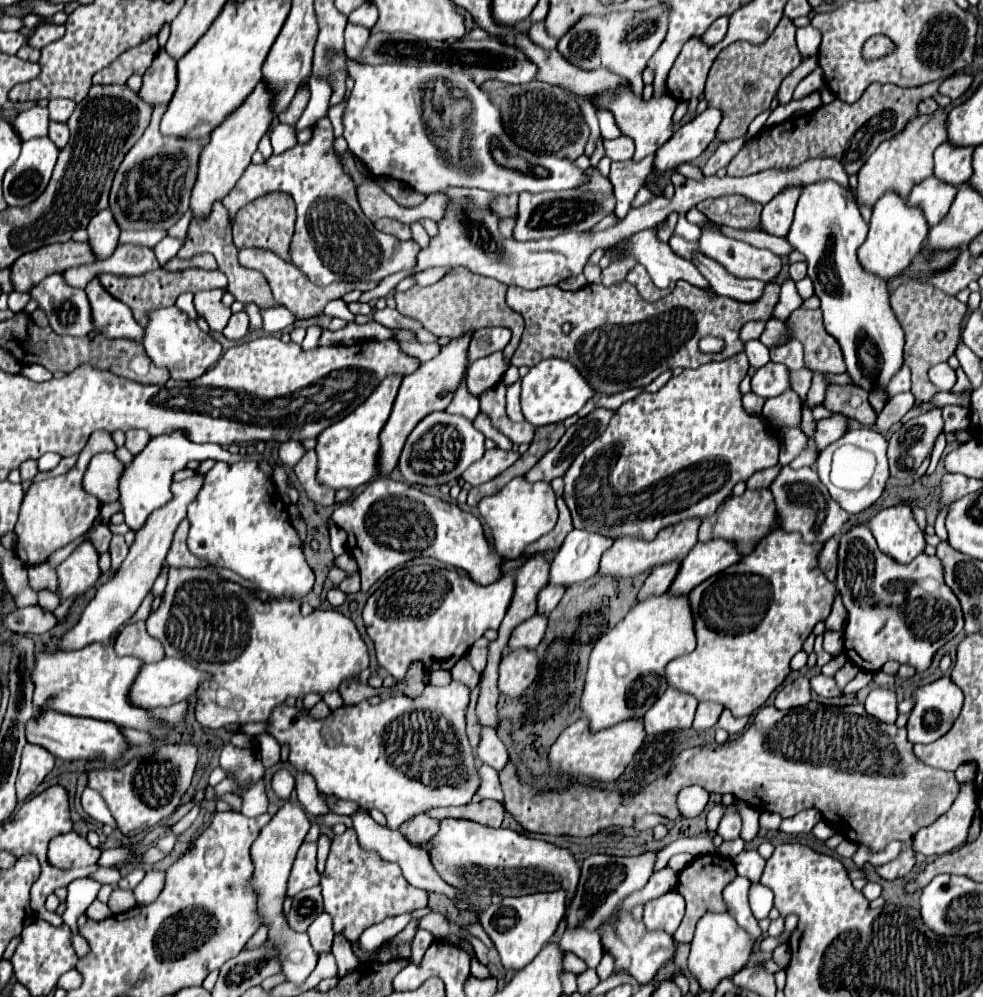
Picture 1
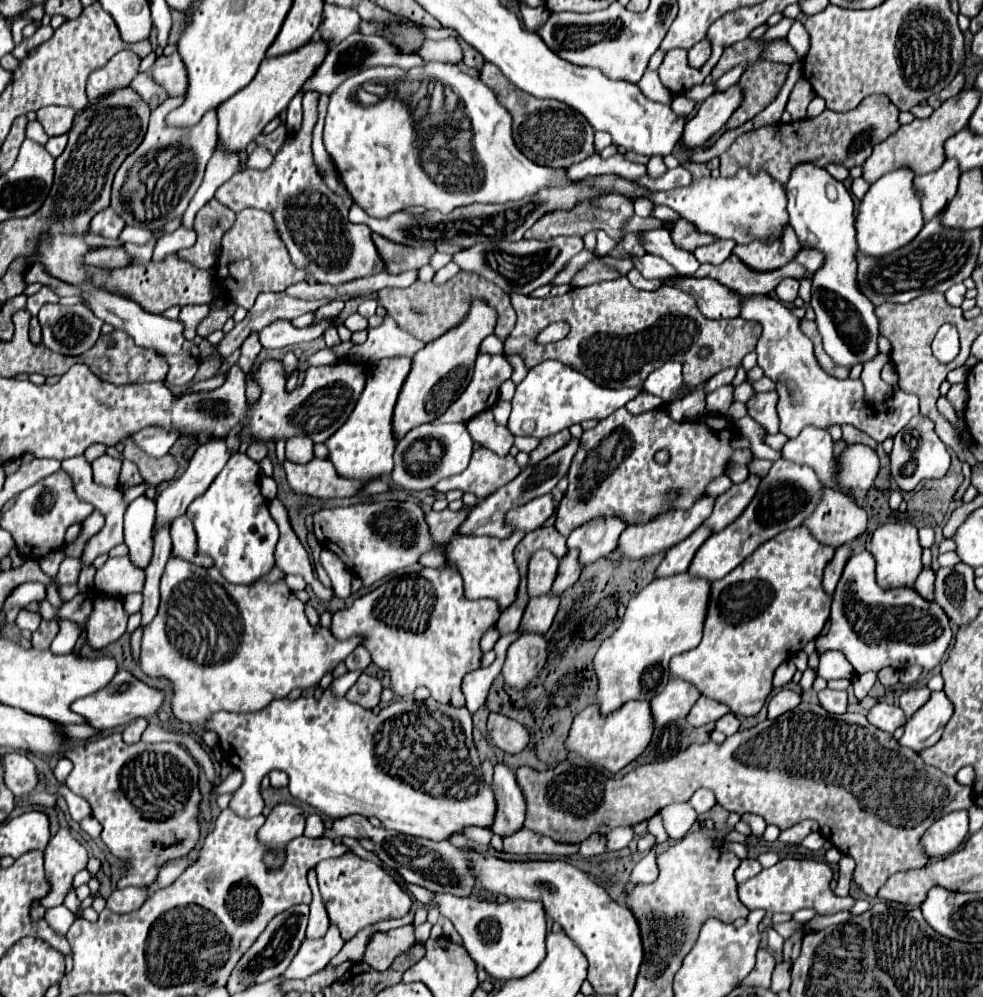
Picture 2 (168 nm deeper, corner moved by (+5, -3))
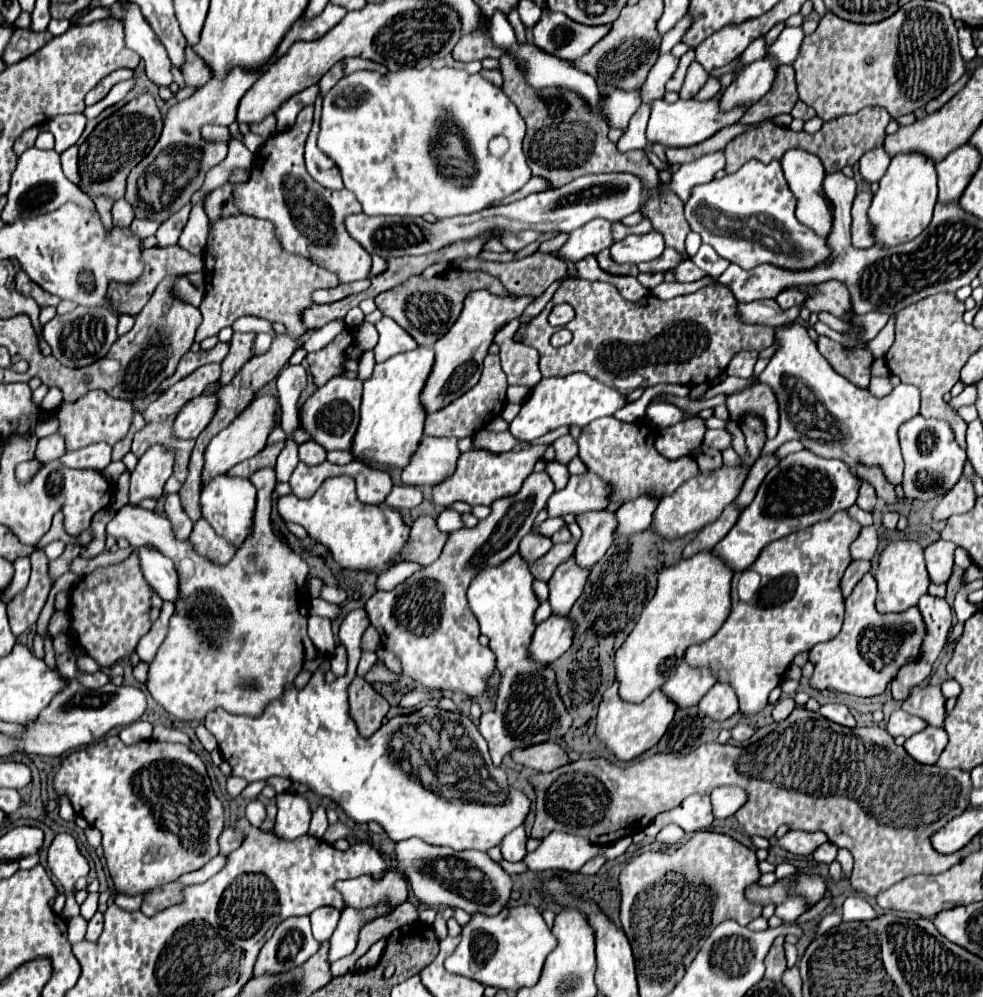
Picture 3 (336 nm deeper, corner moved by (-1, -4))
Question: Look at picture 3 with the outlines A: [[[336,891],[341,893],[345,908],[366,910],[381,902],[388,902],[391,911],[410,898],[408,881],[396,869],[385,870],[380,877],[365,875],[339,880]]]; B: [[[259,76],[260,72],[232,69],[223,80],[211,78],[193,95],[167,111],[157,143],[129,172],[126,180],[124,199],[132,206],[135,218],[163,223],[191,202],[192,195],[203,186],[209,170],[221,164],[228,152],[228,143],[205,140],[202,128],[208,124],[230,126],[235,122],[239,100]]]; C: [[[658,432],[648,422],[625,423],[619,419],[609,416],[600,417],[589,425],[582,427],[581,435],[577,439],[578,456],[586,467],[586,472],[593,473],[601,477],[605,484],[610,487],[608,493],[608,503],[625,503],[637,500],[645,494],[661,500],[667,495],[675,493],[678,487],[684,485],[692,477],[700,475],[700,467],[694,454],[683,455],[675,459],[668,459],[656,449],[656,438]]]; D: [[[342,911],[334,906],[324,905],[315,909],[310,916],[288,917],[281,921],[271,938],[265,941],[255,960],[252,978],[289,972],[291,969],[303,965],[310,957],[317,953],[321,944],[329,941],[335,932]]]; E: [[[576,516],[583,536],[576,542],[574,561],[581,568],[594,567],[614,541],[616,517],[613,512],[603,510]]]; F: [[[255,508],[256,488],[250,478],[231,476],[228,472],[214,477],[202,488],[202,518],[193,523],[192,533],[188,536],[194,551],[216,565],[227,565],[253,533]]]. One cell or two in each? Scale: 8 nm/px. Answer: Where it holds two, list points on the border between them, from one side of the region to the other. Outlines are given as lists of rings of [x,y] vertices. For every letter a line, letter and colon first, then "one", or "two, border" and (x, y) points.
A: one
B: one
C: one
D: two, border (310, 916), (312, 936), (320, 944)
E: one
F: two, border (201, 518), (219, 536), (237, 550)

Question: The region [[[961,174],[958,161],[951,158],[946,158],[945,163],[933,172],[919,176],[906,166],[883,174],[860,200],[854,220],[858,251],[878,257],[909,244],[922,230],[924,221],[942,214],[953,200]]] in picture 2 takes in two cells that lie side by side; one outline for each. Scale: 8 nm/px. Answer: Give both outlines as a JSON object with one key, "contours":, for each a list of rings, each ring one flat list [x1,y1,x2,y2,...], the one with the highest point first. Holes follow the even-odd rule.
{"contours":[[[946,158,940,168,914,177,924,221,943,213,943,209,957,194,961,174,958,161]],[[903,166,883,174,860,200,855,218,856,243,858,251,868,256,887,255,918,236,924,225,920,195,914,185,915,173]]]}

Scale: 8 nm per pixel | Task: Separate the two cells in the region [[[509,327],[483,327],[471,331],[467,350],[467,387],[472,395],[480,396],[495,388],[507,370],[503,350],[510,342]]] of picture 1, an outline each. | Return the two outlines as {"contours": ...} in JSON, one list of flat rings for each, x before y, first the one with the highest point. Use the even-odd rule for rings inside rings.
{"contours":[[[504,326,483,327,471,331,467,350,467,368,481,357,497,351,503,352,511,337,512,330]],[[497,351,481,359,477,359,467,368,467,387,472,395,480,396,486,390,495,388,502,380,507,370,507,364,503,361,503,352]]]}

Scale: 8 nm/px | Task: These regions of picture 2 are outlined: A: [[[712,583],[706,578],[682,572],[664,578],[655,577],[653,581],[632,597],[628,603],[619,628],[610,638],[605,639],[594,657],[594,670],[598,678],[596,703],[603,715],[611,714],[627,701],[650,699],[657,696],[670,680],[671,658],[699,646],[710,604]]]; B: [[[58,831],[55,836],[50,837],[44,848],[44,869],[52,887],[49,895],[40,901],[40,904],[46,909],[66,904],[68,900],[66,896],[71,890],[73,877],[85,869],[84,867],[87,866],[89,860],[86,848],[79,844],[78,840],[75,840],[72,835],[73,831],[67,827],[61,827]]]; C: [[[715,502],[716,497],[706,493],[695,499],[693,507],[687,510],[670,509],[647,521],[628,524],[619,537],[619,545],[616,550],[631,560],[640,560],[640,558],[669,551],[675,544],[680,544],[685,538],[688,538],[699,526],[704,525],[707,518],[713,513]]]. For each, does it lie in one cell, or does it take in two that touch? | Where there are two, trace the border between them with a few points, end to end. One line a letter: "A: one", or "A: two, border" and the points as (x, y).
A: one
B: one
C: one

